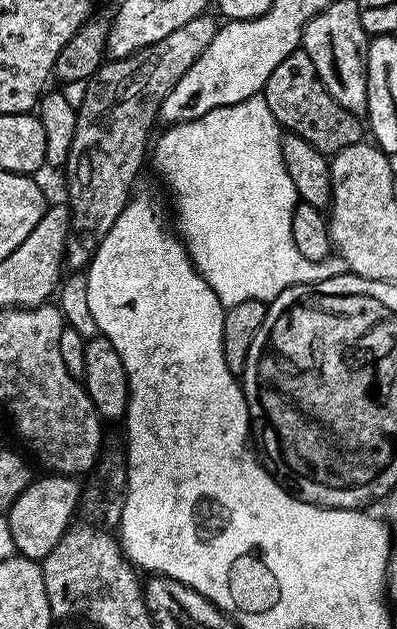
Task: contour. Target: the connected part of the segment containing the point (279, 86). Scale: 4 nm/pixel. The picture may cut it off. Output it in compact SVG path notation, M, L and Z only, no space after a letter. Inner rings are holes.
M304 48L291 52L291 56L287 56L287 60L283 60L283 64L275 68L275 72L271 72L263 96L267 100L267 108L271 108L282 131L303 136L307 144L319 148L319 152L326 156L338 154L343 148L362 141L362 119L347 112L347 108L343 108L337 103L335 96L327 92L324 84L317 79L315 64Z

